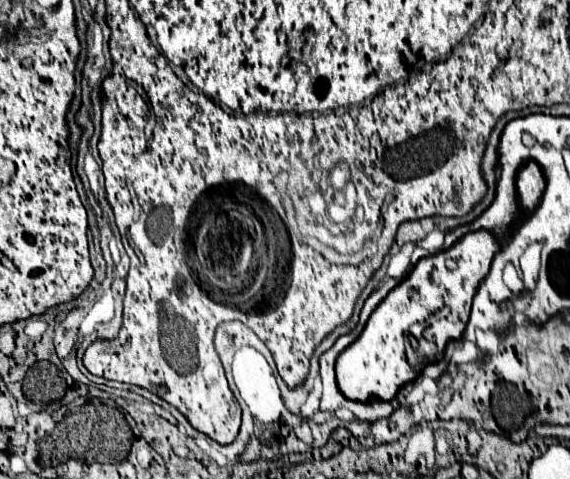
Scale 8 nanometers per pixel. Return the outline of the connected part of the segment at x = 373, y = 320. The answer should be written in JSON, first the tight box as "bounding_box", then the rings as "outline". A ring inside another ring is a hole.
{"bounding_box":[336,231,500,401],"outline":[[[476,231],[476,233],[468,233],[464,235],[456,245],[452,245],[446,251],[440,251],[436,255],[424,257],[418,261],[418,265],[408,273],[408,277],[388,293],[388,297],[376,307],[376,311],[370,315],[362,335],[350,345],[346,347],[338,361],[336,361],[336,381],[340,391],[354,401],[368,401],[370,397],[378,397],[384,401],[390,401],[396,397],[398,389],[414,379],[414,371],[408,365],[406,359],[406,335],[410,333],[410,327],[414,323],[424,323],[424,337],[428,337],[430,341],[434,341],[438,345],[440,351],[444,351],[444,345],[452,339],[460,339],[466,323],[468,323],[468,315],[470,315],[470,305],[472,305],[472,295],[476,293],[480,281],[488,275],[490,271],[490,263],[492,257],[496,255],[496,251],[500,249],[498,241],[494,239],[492,233],[488,231]],[[448,265],[456,265],[454,269],[448,269]]]}

